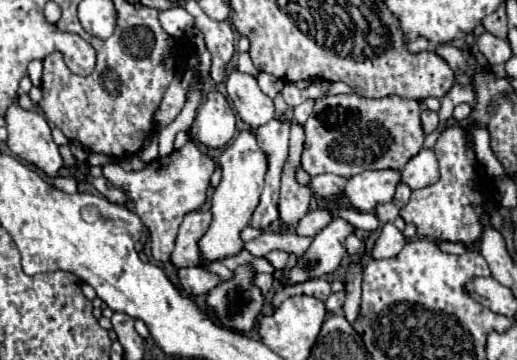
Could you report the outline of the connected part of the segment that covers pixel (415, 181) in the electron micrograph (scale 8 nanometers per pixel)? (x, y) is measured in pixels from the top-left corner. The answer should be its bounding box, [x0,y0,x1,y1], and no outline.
[401,149,439,189]

